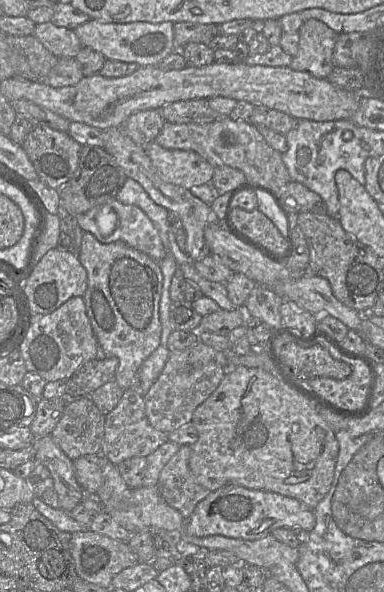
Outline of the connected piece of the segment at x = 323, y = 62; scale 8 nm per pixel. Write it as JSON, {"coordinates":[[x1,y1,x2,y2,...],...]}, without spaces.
{"coordinates":[[314,18,304,21,298,33,298,52,289,66,296,71,309,72,316,78,327,79,334,69,332,55,339,34]]}

